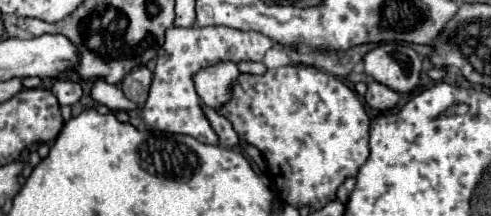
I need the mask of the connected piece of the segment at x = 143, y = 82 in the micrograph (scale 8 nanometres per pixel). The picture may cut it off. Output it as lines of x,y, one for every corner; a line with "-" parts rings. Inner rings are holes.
140,66
136,70
132,70
124,80
122,80
122,92
128,100
132,100
138,106
144,106
146,98
148,98
148,90
150,90
150,82
152,82
152,72
146,66

